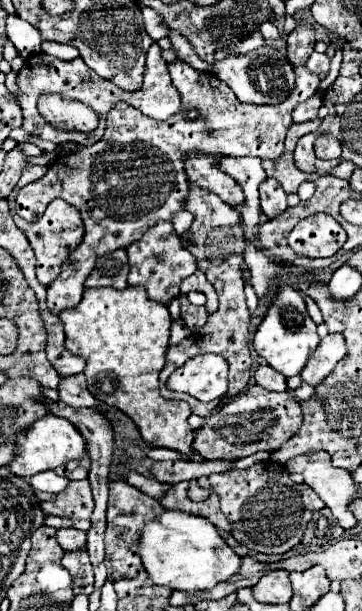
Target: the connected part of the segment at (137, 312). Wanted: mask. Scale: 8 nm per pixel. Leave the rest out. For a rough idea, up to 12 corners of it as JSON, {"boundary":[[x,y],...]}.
{"boundary":[[145,289],[61,311],[91,395],[191,457],[191,409],[159,393],[171,317]]}

